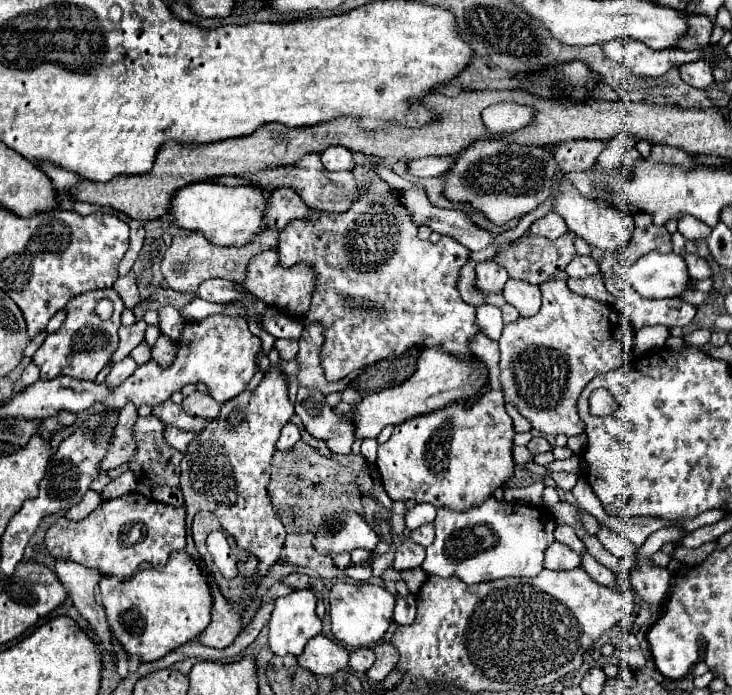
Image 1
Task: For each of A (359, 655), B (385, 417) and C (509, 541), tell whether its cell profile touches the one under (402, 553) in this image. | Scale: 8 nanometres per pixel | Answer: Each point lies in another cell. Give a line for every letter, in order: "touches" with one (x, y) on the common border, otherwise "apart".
A: apart
B: apart
C: touches (424, 556)

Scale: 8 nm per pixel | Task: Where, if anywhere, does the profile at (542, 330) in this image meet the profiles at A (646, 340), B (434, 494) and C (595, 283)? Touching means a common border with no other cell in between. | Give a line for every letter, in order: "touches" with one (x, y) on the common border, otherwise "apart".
A: touches (632, 342)
B: touches (503, 395)
C: touches (586, 295)

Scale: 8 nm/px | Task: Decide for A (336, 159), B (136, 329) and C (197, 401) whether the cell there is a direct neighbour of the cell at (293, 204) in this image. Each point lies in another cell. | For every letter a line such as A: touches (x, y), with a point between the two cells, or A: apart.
A: apart
B: apart
C: apart

